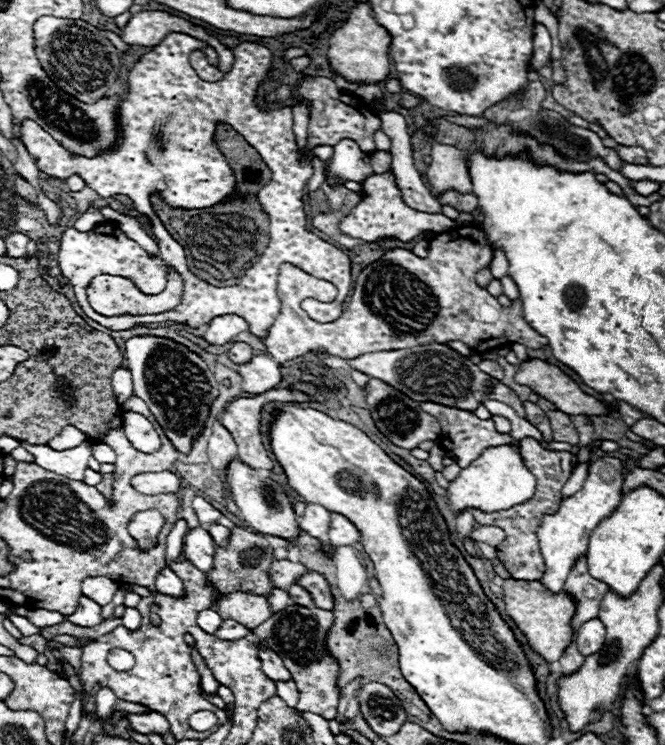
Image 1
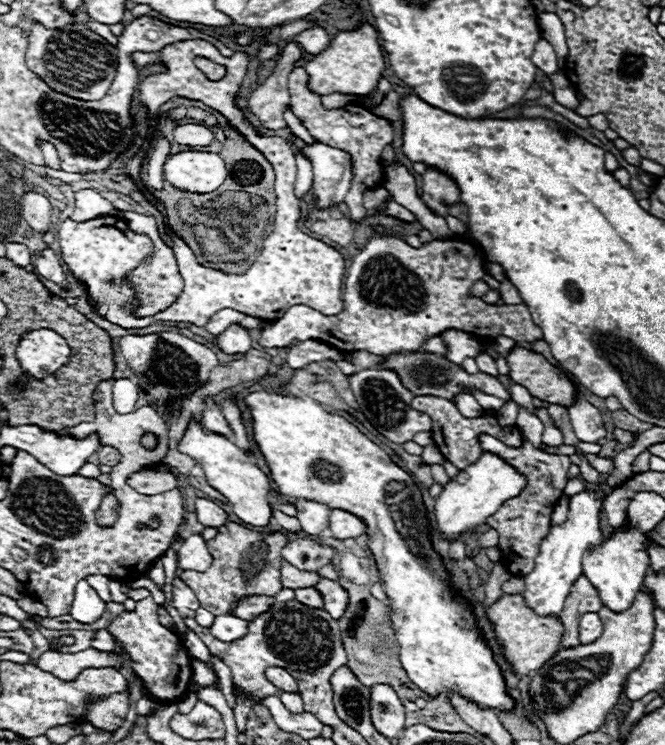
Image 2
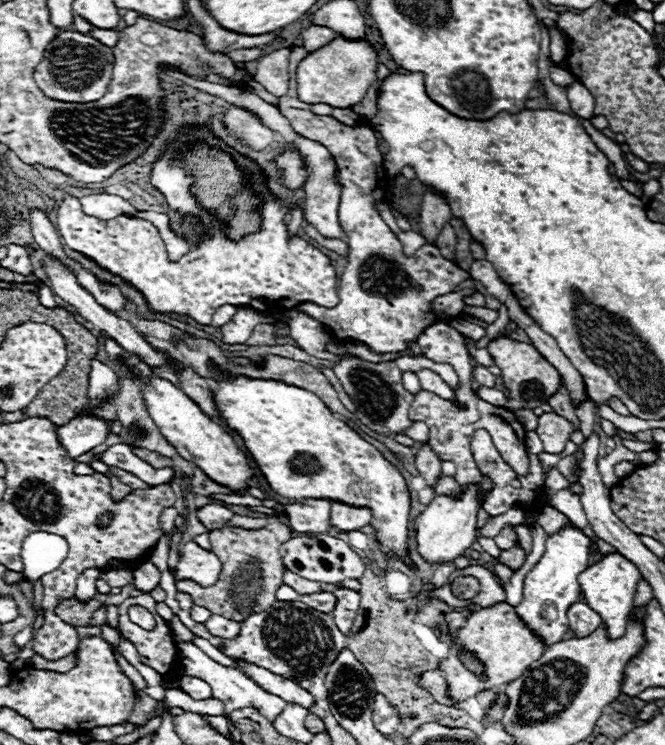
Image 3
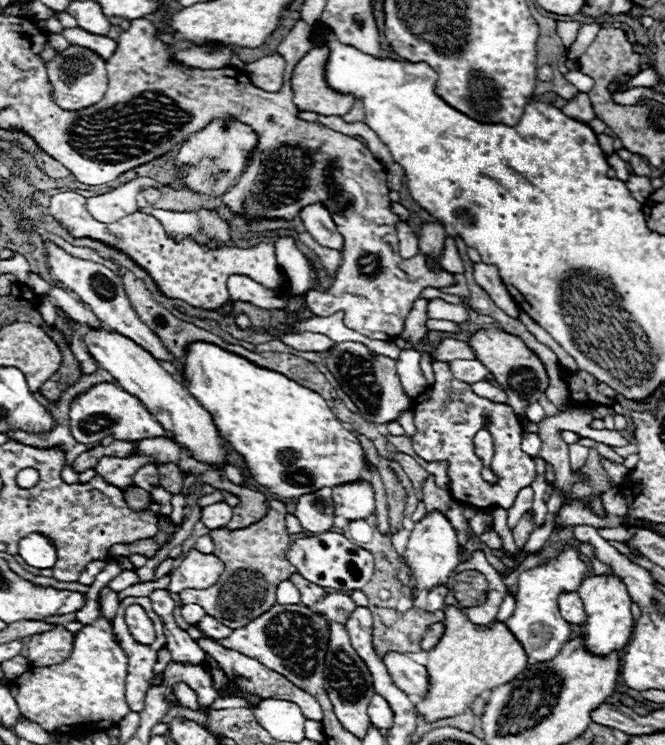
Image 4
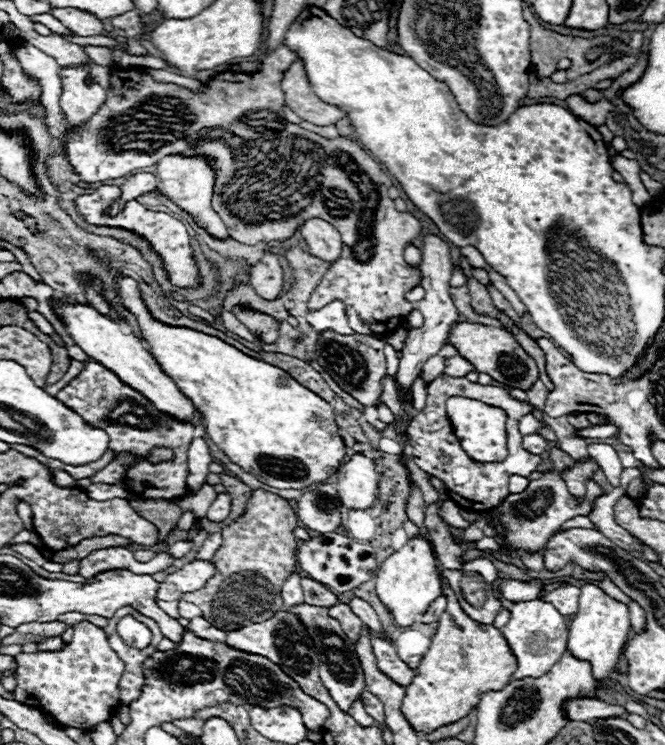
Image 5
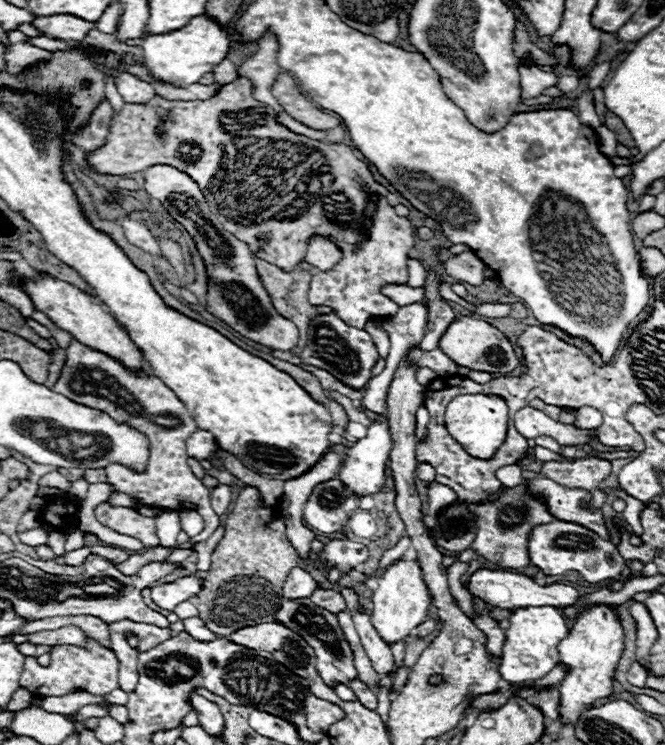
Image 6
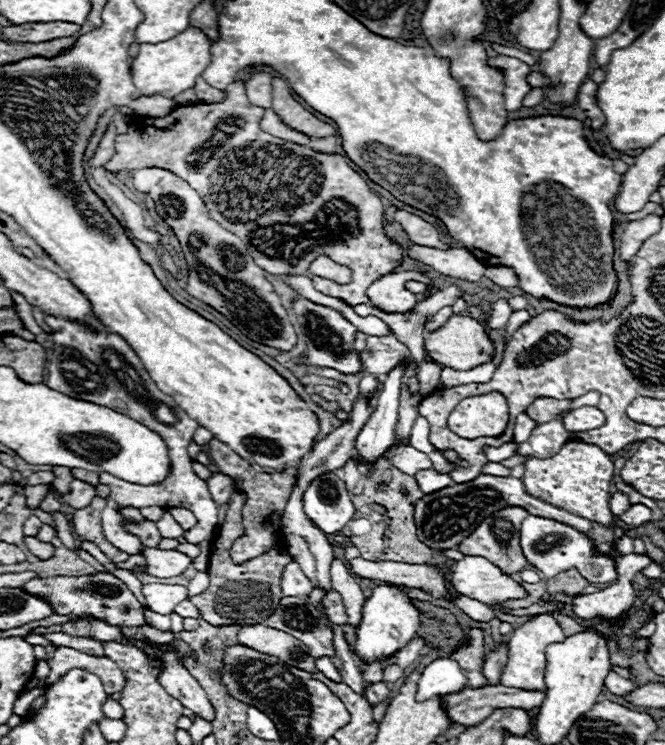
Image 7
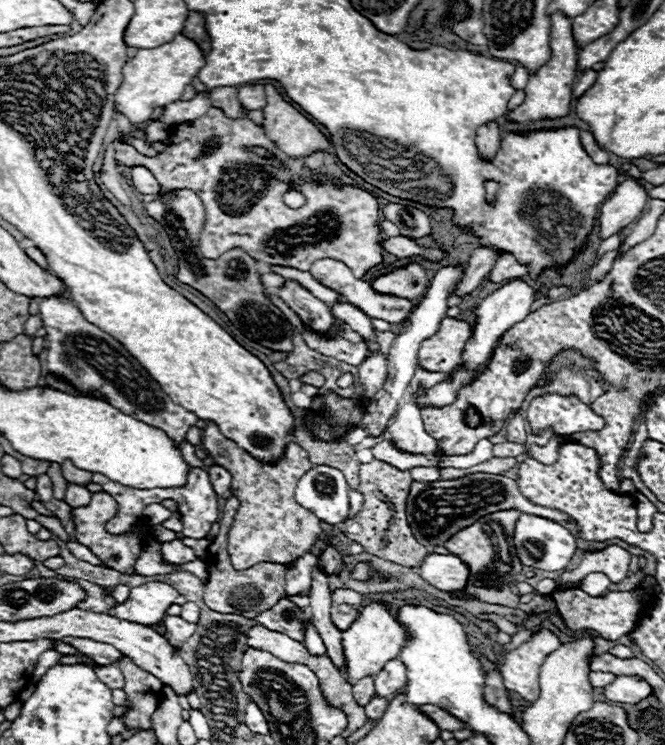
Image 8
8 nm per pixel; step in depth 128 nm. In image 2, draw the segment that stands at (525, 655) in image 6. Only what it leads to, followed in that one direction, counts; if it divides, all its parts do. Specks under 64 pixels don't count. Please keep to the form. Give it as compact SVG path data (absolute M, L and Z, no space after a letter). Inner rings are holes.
M580 492L570 500L568 520L562 526L550 528L548 538L542 542L542 548L536 556L534 570L524 576L524 600L526 606L532 608L538 616L560 616L564 610L564 602L570 594L572 584L582 574L582 558L588 548L594 548L602 542L600 530L600 506L604 496L598 492Z

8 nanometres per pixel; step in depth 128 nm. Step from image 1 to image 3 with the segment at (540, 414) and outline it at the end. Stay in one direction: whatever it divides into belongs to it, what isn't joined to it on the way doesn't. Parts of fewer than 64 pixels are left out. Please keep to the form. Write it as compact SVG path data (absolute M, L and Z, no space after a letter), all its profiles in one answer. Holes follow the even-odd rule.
M546 412L538 418L536 434L540 436L544 444L544 452L548 454L560 454L564 452L564 444L568 442L570 434L574 432L574 426L564 416L558 416L556 412Z

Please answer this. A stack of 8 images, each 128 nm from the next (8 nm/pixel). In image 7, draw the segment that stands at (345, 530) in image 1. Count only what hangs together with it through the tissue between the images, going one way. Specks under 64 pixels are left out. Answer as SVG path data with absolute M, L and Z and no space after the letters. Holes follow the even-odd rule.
M398 364L386 374L380 396L376 400L376 408L358 434L356 452L368 462L380 458L396 442L400 388L406 378L406 372L408 372L406 364Z

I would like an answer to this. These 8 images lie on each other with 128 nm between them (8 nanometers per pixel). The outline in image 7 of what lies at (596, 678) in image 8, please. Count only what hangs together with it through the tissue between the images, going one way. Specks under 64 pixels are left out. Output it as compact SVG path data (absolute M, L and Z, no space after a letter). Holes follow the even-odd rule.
M610 672L610 674L606 676L606 680L604 680L604 686L606 686L612 694L622 696L622 692L630 692L630 688L634 688L634 682L630 682L628 678L618 676L616 672Z

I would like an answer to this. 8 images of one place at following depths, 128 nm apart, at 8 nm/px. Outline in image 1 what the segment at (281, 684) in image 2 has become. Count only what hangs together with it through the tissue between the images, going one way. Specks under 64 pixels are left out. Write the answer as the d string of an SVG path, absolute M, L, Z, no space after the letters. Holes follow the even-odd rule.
M262 648L262 668L264 668L264 674L270 678L270 680L274 680L274 682L286 682L286 680L290 680L292 676L290 676L290 672L284 668L284 664L282 664L282 660L276 656L276 652L272 652L270 648Z

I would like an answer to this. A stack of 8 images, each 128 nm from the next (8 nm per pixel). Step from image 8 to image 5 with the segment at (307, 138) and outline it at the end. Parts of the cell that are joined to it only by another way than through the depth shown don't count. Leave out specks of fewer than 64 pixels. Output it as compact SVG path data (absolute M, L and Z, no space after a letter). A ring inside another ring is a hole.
M296 60L286 70L286 74L282 78L282 92L286 98L286 106L292 108L306 122L312 122L318 126L328 126L328 124L336 124L340 118L344 118L344 112L340 108L324 104L310 90L308 78L304 74L304 66L300 60Z

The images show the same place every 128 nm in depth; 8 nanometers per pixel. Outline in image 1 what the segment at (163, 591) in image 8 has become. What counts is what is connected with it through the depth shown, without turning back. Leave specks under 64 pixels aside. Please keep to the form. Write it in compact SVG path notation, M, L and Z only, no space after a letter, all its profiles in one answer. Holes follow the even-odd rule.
M194 528L184 536L182 556L202 572L208 572L214 564L214 548L212 536L204 528Z

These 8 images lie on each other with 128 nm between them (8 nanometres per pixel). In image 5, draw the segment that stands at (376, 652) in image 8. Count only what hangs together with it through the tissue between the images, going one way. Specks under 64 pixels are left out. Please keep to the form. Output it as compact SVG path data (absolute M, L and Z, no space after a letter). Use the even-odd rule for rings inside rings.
M418 536L408 540L408 544L394 552L380 566L380 572L376 572L376 594L380 602L388 608L390 618L396 626L412 626L418 620L418 616L422 616L428 610L428 606L442 594L440 568L436 564L432 546Z

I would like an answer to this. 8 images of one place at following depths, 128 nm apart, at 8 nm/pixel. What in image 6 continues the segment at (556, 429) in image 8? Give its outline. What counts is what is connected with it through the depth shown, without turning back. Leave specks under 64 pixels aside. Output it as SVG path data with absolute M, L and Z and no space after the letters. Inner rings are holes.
M582 406L576 410L576 420L574 426L576 428L598 428L602 424L602 414L596 408L590 406Z

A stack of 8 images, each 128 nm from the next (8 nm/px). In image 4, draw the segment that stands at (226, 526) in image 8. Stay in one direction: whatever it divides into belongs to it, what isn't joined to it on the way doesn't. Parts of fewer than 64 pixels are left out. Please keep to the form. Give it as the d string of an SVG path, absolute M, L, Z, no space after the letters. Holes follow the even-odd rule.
M270 500L266 516L242 530L210 530L210 538L214 540L214 554L224 562L224 572L218 584L206 590L186 590L180 592L182 604L198 604L204 612L216 618L220 624L234 628L246 626L250 620L262 616L276 604L276 588L282 580L288 580L296 574L296 568L286 558L286 550L290 546L290 534L286 530L286 514L288 508L280 500ZM248 570L248 572L238 572ZM258 576L258 578L254 578Z

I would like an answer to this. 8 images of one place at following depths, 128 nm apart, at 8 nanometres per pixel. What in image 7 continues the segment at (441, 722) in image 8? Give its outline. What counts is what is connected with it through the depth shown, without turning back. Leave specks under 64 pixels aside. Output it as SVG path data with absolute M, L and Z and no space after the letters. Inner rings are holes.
M484 686L484 688L470 688L460 696L446 696L442 698L442 706L452 724L462 726L476 726L486 716L492 714L494 708L538 708L544 702L544 692L526 692L520 688L508 686Z

